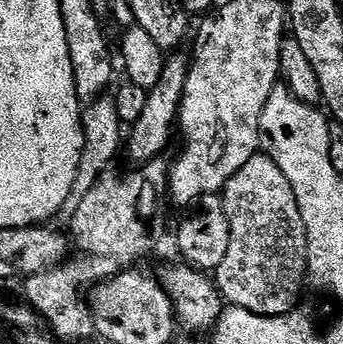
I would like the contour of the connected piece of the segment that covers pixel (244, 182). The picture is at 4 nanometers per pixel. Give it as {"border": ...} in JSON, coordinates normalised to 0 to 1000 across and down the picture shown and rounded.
{"border":[[[749,448],[729,459],[729,471],[717,471],[717,483],[706,483],[706,494],[694,494],[694,506],[682,506],[682,517],[671,517],[671,529],[653,544],[647,578],[653,619],[671,645],[671,727],[659,727],[659,750],[647,750],[647,773],[636,773],[624,794],[624,823],[641,840],[644,863],[673,892],[729,901],[755,919],[828,919],[840,907],[866,904],[872,884],[863,881],[872,878],[875,858],[886,849],[886,811],[904,802],[904,759],[892,703],[892,657],[880,645],[880,610],[869,610],[869,576],[857,576],[857,552],[845,541],[845,529],[834,529],[834,506],[822,506],[822,494],[810,494],[790,451]]]}

